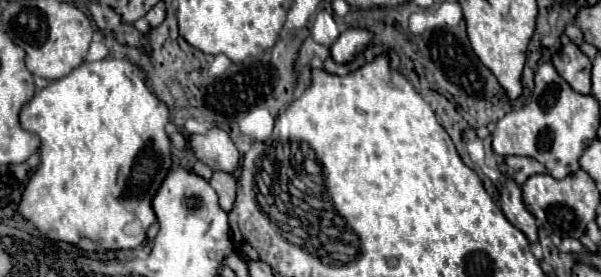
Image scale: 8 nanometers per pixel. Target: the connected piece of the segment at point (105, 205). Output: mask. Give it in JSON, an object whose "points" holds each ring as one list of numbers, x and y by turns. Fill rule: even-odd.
{"points":[[101,59,101,61,95,61,95,63,83,63,71,75,67,75,67,77,63,77,59,81,53,81,45,89,35,93,35,97,21,109,21,115,19,115,21,127,25,131,29,131,29,133,39,135,39,139,41,139,41,147,39,147,41,163,33,171,33,175,29,177,27,185,23,189,23,195,21,195,17,211,25,219,29,219,41,231,41,235,45,235,47,239,51,239,51,241,65,241,69,245,75,245,75,247,83,249,83,251,95,251,95,253,123,251,123,249,139,247,145,241,147,229,157,221,157,217,155,217,155,213,151,209,151,199,157,193,157,189,159,189,161,181,165,179,167,171,173,167,171,143,169,143,169,137,165,133,165,123,169,121,169,109,167,109,167,105,163,101,159,101,149,91,149,87,145,85,143,77,139,77,135,73,135,69,137,67,131,65,127,59]]}

